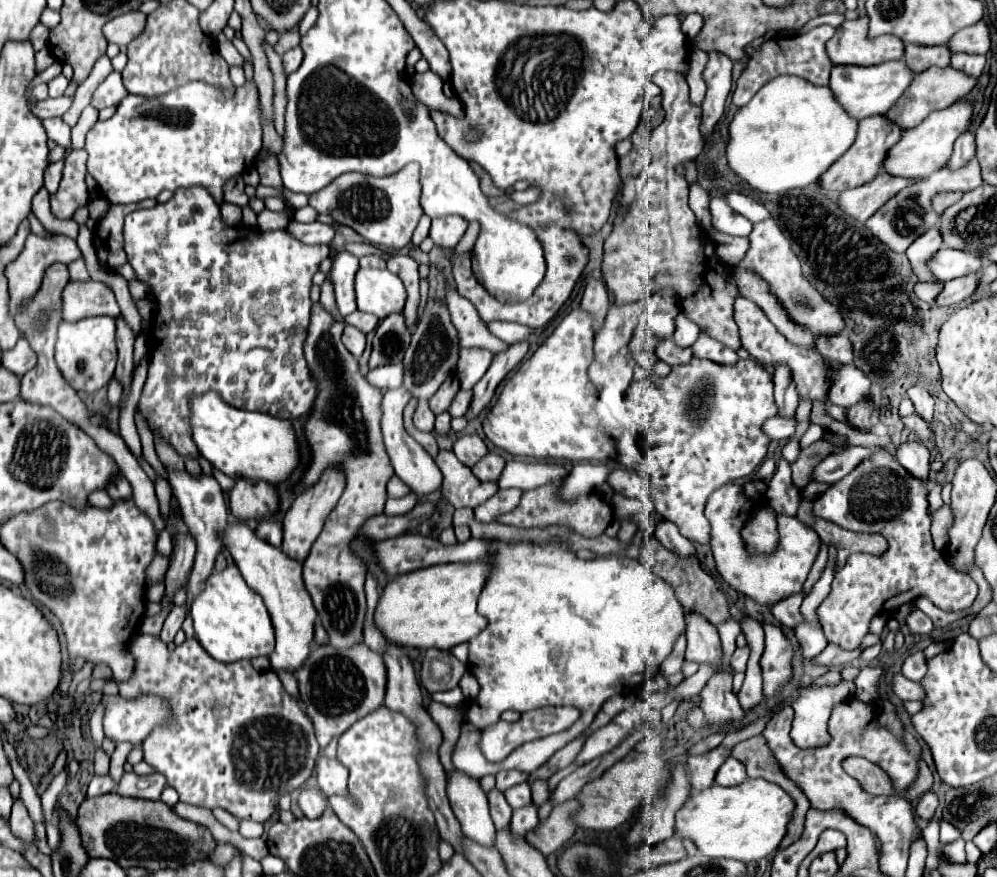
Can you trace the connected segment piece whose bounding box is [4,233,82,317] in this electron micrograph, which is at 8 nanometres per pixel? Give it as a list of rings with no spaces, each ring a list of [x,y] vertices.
[[[30,233],[20,257],[16,257],[12,263],[8,263],[6,271],[4,271],[4,275],[8,279],[8,293],[10,293],[10,303],[8,303],[10,315],[16,317],[16,313],[36,295],[36,289],[40,289],[40,285],[42,285],[44,271],[50,265],[54,265],[56,261],[70,263],[70,261],[76,261],[78,257],[82,257],[82,255],[80,255],[80,249],[78,249],[74,239],[70,239],[66,235],[58,235],[58,233],[50,233],[46,237]]]

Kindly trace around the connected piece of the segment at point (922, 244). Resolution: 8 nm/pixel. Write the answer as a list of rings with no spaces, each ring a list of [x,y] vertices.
[[[936,227],[928,229],[924,235],[920,235],[908,249],[906,249],[906,255],[912,263],[912,269],[914,273],[918,275],[920,281],[936,281],[928,269],[926,269],[926,261],[928,257],[932,257],[932,253],[936,253],[936,249],[940,249],[944,243],[942,243],[942,237],[940,237],[940,231]]]

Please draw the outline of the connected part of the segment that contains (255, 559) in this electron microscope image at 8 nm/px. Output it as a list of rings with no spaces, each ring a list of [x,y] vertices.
[[[240,519],[228,521],[224,531],[218,533],[218,539],[222,541],[222,547],[232,555],[244,581],[262,595],[268,607],[276,631],[276,649],[270,655],[272,669],[288,669],[294,673],[304,663],[304,657],[308,657],[308,649],[314,639],[314,621],[318,617],[302,583],[302,563],[292,561],[282,549],[262,541],[248,527],[248,523]]]

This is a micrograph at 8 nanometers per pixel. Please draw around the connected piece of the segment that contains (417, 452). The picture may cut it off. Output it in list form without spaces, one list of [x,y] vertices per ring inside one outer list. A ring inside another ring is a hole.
[[[398,387],[398,389],[392,389],[384,395],[384,401],[382,401],[382,433],[384,433],[384,445],[386,445],[386,451],[388,451],[388,457],[392,461],[392,467],[396,471],[396,475],[416,493],[416,495],[428,495],[432,493],[434,489],[440,487],[442,483],[442,473],[438,469],[438,465],[434,463],[434,459],[430,457],[430,453],[426,453],[426,449],[422,449],[418,445],[418,441],[408,435],[408,431],[404,429],[404,421],[402,421],[402,413],[404,413],[404,407],[408,405],[410,401],[410,391],[406,387]]]

